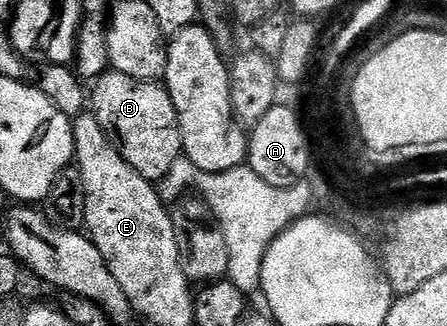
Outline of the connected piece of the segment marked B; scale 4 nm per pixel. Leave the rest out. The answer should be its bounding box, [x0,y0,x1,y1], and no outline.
[90,69,182,181]

